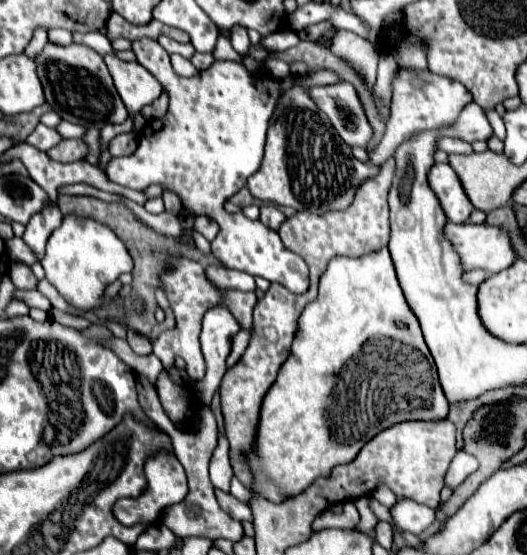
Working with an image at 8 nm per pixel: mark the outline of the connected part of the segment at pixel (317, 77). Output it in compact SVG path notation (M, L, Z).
M317 70L309 78L301 78L301 84L283 92L269 122L265 158L261 168L247 178L249 192L263 200L295 210L309 210L313 214L325 214L327 210L343 210L355 196L355 186L363 178L371 178L379 166L363 164L353 158L351 148L339 138L329 118L313 104L305 86L321 86L339 82L329 70Z

